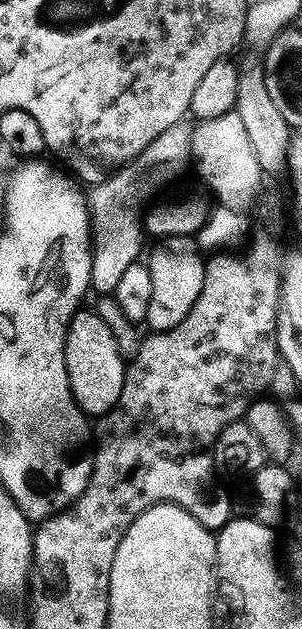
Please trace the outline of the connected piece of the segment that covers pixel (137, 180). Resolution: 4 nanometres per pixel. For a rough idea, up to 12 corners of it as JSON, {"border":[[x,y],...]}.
{"border":[[183,120],[88,190],[93,289],[139,261],[144,215],[194,153]]}

